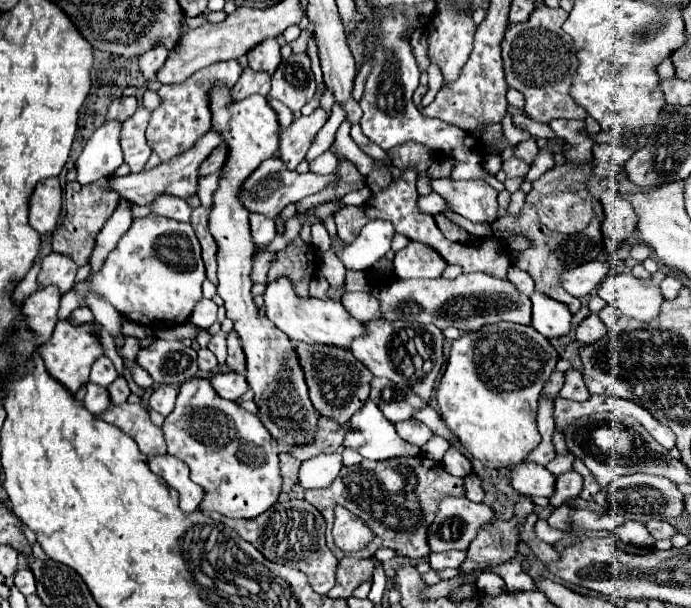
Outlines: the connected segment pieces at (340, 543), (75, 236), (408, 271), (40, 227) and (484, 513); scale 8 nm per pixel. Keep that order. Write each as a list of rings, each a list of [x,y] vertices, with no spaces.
[[[336,505],[334,509],[334,543],[340,551],[344,553],[354,553],[354,551],[362,551],[368,543],[374,541],[374,531],[360,521],[360,517],[356,517],[354,513],[350,513],[346,507]]]
[[[98,179],[90,185],[82,185],[78,181],[68,181],[64,187],[64,221],[60,225],[60,229],[54,233],[54,251],[58,253],[66,253],[70,255],[78,265],[84,265],[86,259],[90,257],[92,249],[94,249],[94,239],[98,235],[98,231],[104,227],[106,219],[114,213],[114,209],[118,207],[118,199],[120,195],[110,191],[108,187],[108,179]]]
[[[410,241],[394,257],[394,271],[400,279],[436,279],[442,277],[448,263],[426,243]]]
[[[56,177],[42,179],[30,201],[30,225],[40,235],[52,233],[58,225],[62,211],[62,187]]]
[[[448,497],[440,503],[440,509],[436,513],[436,521],[432,523],[432,529],[428,531],[428,543],[432,551],[448,551],[448,549],[468,549],[468,543],[478,535],[478,531],[486,525],[496,521],[494,509],[490,509],[484,503],[474,503],[466,497]]]

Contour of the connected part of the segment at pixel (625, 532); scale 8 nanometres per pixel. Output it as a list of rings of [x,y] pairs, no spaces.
[[[626,520],[618,529],[616,529],[616,537],[622,543],[630,544],[636,547],[652,547],[656,543],[656,539],[646,531],[646,526],[638,523],[636,520]]]

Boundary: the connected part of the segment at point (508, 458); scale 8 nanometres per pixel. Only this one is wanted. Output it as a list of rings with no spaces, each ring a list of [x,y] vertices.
[[[518,323],[484,325],[476,333],[466,333],[452,343],[446,371],[436,387],[436,401],[448,429],[454,431],[462,447],[468,449],[468,453],[480,459],[486,467],[506,469],[512,465],[508,469],[510,471],[508,479],[514,491],[518,491],[520,495],[550,497],[554,493],[554,481],[556,481],[554,475],[544,465],[522,459],[526,459],[526,455],[540,443],[540,431],[536,427],[538,397],[544,383],[552,375],[558,359],[560,359],[558,351],[550,345],[550,341],[542,333],[536,333],[534,327]]]

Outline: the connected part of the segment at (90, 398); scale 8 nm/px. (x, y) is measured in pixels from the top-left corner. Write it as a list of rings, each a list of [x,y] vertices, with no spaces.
[[[88,383],[86,387],[88,387],[86,397],[84,397],[86,409],[100,415],[100,413],[104,413],[104,411],[108,411],[112,407],[112,399],[108,397],[108,391],[104,387],[98,387],[98,385],[92,385],[92,383]]]

